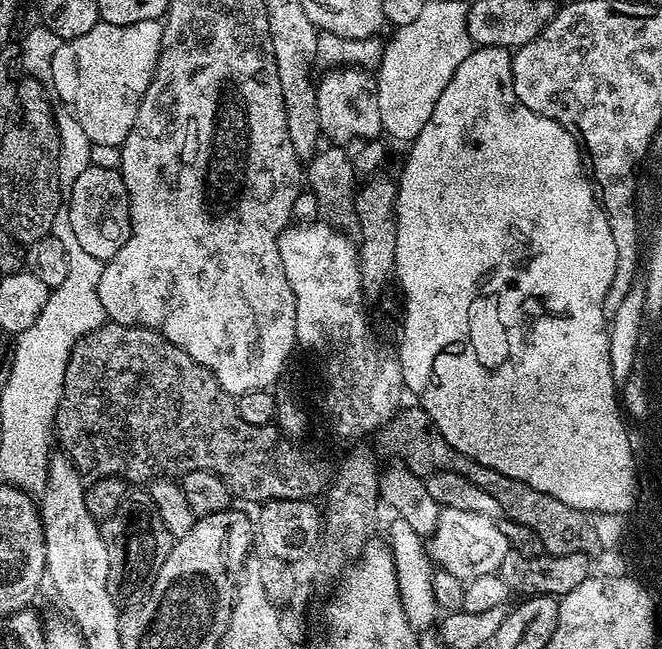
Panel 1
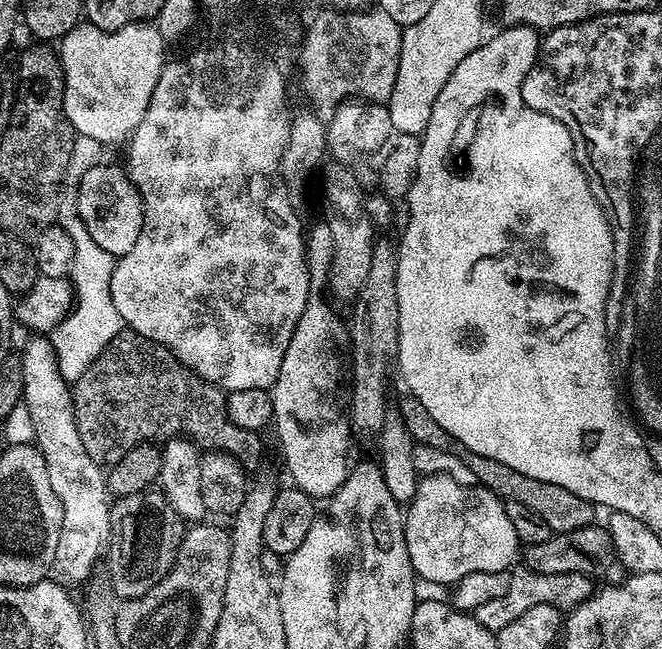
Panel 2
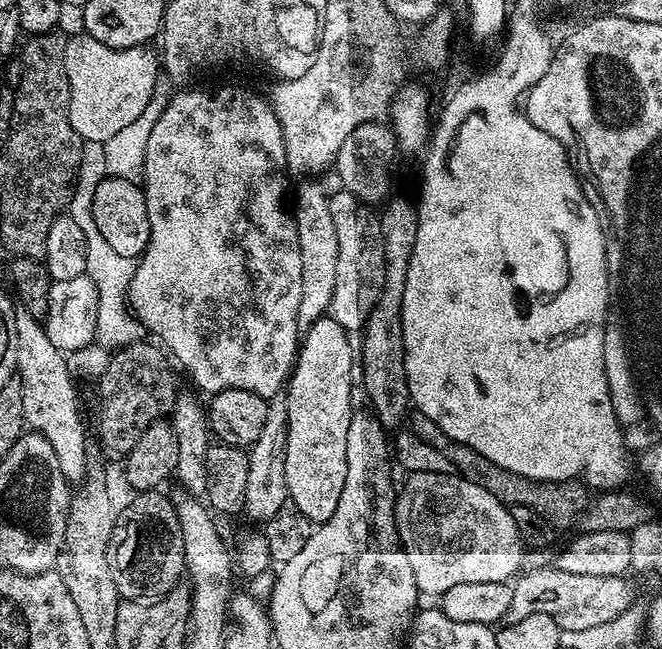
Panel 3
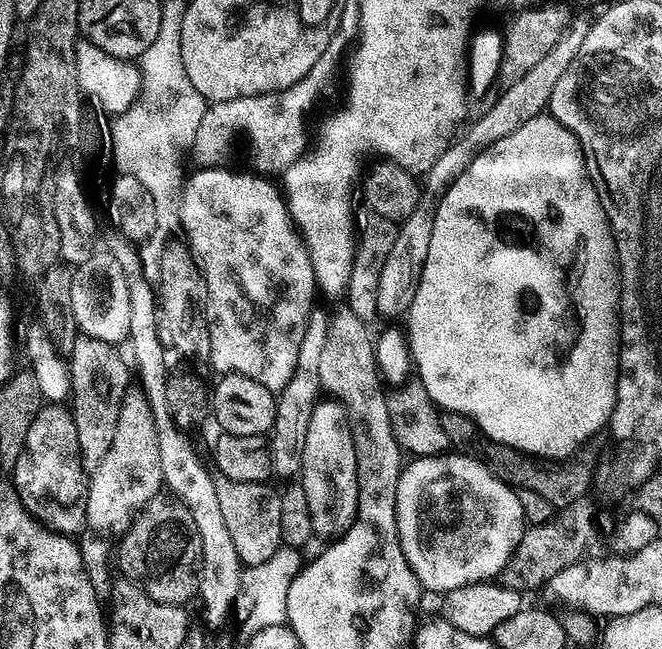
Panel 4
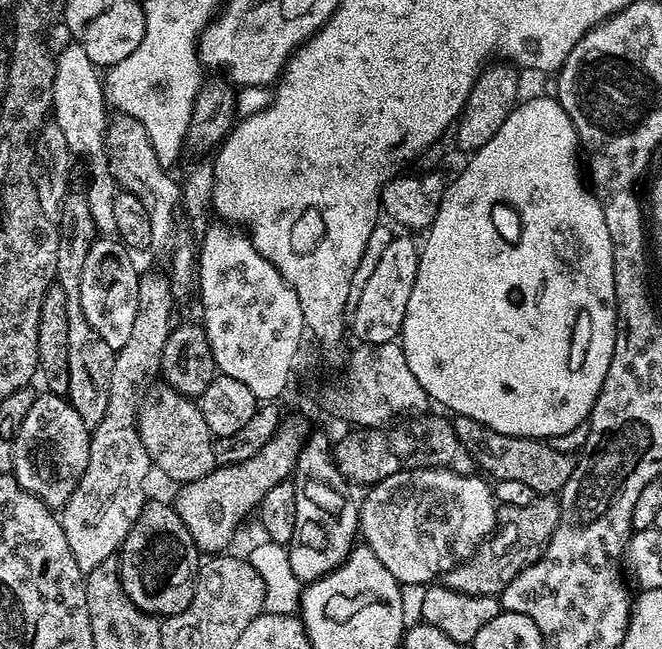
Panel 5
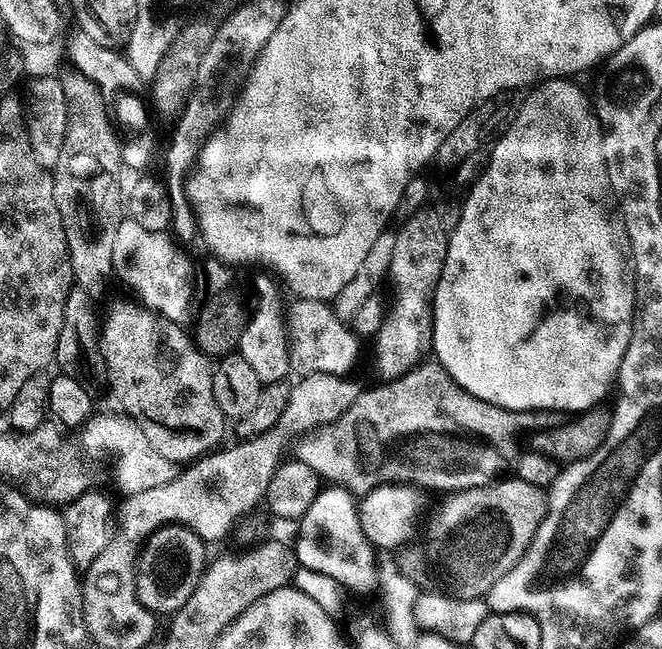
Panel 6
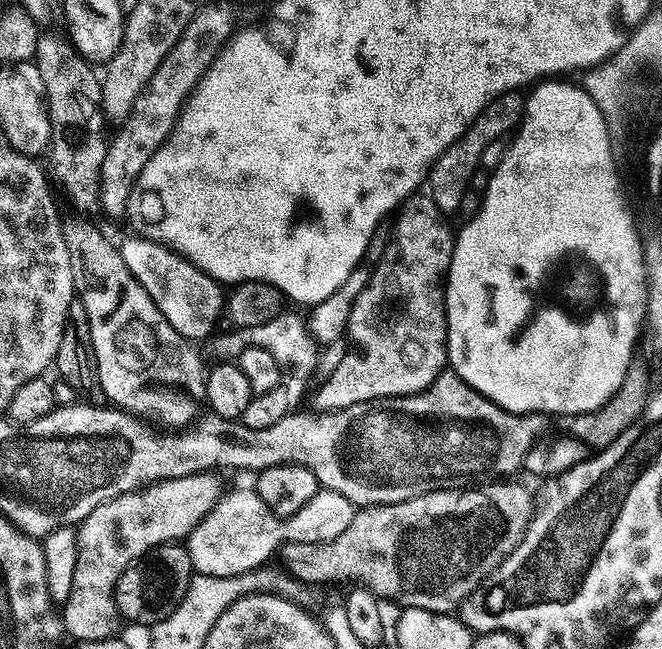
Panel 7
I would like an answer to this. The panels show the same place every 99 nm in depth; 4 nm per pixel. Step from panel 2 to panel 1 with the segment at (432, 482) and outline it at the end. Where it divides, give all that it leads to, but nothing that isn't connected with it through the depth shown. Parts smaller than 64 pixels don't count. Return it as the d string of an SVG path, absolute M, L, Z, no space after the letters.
M441 507L436 529L427 537L426 549L439 571L449 572L454 578L467 582L482 574L499 573L510 545L497 521L482 514Z

